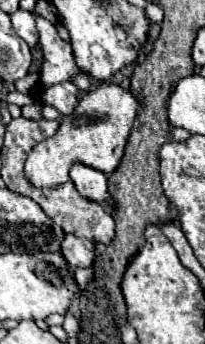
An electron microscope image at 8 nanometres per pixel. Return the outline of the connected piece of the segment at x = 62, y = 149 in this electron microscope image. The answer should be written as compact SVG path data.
M102 82L98 88L82 96L72 116L62 118L60 130L58 134L54 134L54 138L40 142L30 152L24 168L28 180L40 188L58 186L70 180L68 170L74 162L82 162L86 166L102 170L104 174L114 172L118 162L122 160L124 146L128 142L130 128L136 118L136 110L138 110L138 100L130 90L114 82Z

